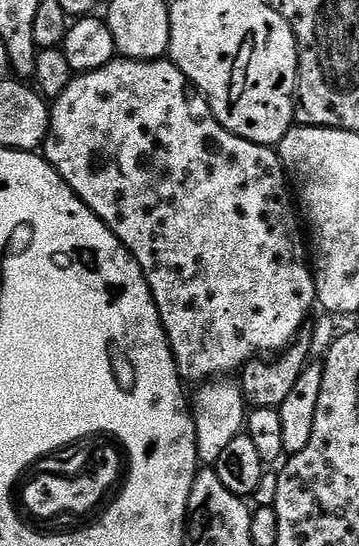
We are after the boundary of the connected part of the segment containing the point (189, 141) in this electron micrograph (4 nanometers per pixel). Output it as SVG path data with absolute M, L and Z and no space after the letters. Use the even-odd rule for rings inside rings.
M116 58L101 66L101 70L78 73L69 82L65 94L58 96L50 105L50 109L51 131L45 145L45 159L57 170L60 178L104 220L111 233L129 249L131 257L142 266L159 311L159 320L163 323L163 331L167 334L167 343L171 345L175 364L179 368L180 377L187 382L190 380L207 382L212 378L226 377L226 372L238 373L244 364L250 364L264 354L282 353L294 341L300 328L304 327L306 320L303 319L310 314L311 307L316 307L317 299L305 232L301 227L301 220L297 215L292 193L289 191L289 177L278 151L265 144L242 140L237 134L221 127L217 118L211 113L206 98L192 89L183 71L169 58L161 60Z

